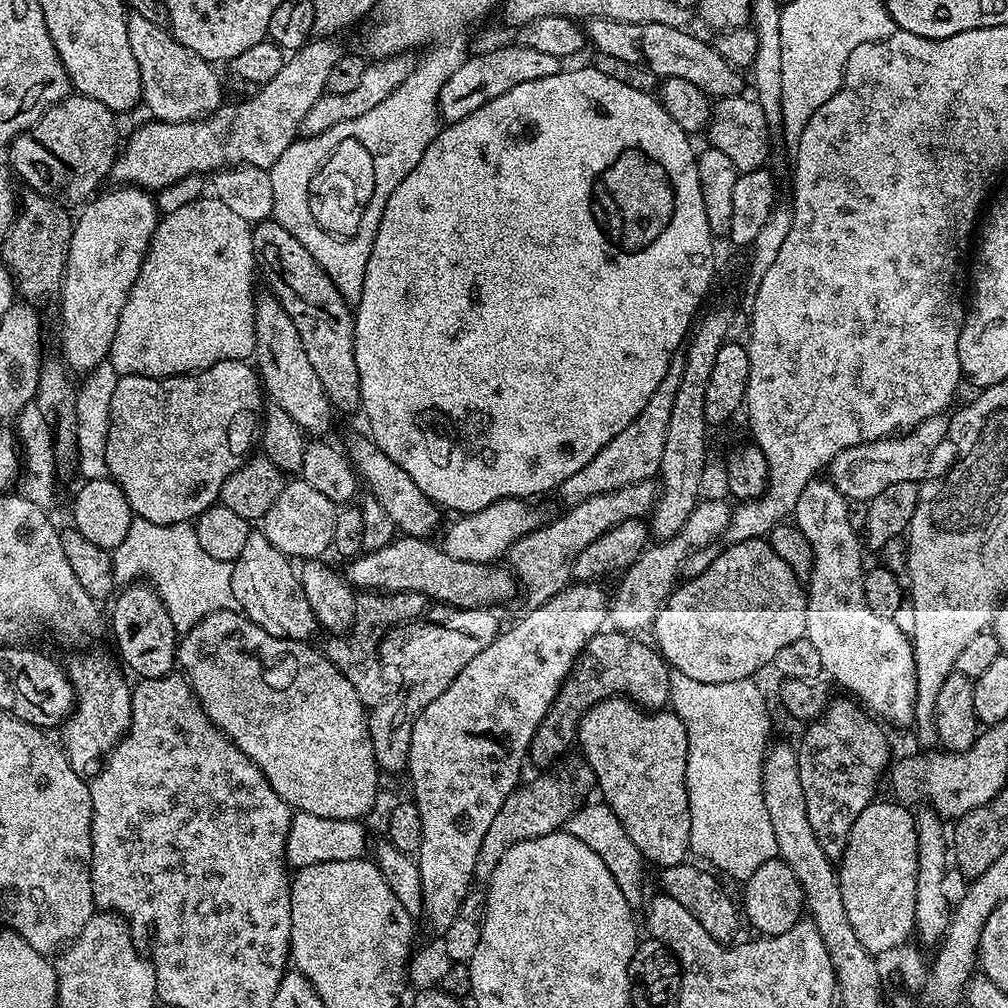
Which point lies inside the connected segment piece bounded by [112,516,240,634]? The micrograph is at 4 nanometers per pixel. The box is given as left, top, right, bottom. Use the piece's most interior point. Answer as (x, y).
(193, 585)

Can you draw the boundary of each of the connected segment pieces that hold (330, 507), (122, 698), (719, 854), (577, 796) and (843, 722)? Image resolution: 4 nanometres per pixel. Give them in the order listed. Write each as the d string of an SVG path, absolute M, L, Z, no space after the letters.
M292 478L285 483L274 506L266 510L262 518L262 531L289 558L320 558L325 555L324 551L332 548L337 511L338 505L326 498L326 494L314 490L314 486L310 486L303 478Z
M92 652L70 657L66 671L76 692L76 703L63 721L59 743L72 769L80 776L91 778L100 771L108 753L128 730L132 717L132 688L124 681L123 671L120 673L106 657L95 656Z
M673 671L670 678L670 701L671 711L676 713L676 717L686 726L688 735L688 757L686 758L686 790L688 791L688 805L690 806L690 842L689 849L696 852L704 860L709 860L711 867L717 873L729 876L732 880L747 882L767 860L773 859L777 855L776 843L774 842L774 826L770 826L770 814L766 812L766 802L764 801L764 786L762 784L762 774L764 773L764 753L769 747L768 731L772 728L772 720L768 717L768 704L764 701L764 692L756 685L755 679L739 680L738 682L694 682L694 678L686 678L686 674Z
M583 759L572 760L557 776L544 774L541 780L532 785L521 783L502 802L502 810L494 814L494 822L490 822L490 830L486 830L486 838L482 838L482 846L478 850L476 859L476 876L491 878L498 862L502 862L502 854L510 850L518 842L526 842L530 838L545 836L551 832L559 832L565 827L576 809L581 807L584 795L593 791L594 777L592 769Z
M844 698L848 700L833 699L828 707L807 725L808 728L804 732L804 737L798 743L798 778L802 778L802 794L806 794L806 815L810 817L810 827L814 830L814 838L818 838L818 846L822 846L822 850L830 857L833 862L839 861L844 855L848 839L850 838L850 830L854 826L854 822L858 818L858 814L862 814L862 810L866 810L866 806L873 803L877 799L876 791L880 788L880 779L885 779L886 773L890 768L890 759L888 760L888 740L884 737L884 732L879 728L881 725L875 719L869 716L863 707L855 699Z

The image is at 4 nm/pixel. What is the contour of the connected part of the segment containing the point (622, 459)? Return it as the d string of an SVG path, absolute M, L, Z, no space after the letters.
M672 370L665 380L650 394L650 402L642 406L642 414L622 430L609 444L602 446L598 454L578 474L566 478L566 482L560 485L558 492L568 499L568 502L584 500L587 496L602 494L610 490L618 490L622 486L637 484L643 480L653 479L660 471L662 462L662 450L666 446L666 430L670 422L670 413L674 407L674 394L678 394L682 376L679 371Z

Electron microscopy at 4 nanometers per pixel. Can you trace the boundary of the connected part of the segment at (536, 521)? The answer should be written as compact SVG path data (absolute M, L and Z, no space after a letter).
M506 496L477 512L461 515L448 529L445 527L442 547L450 558L475 564L492 564L500 555L507 553L514 542L518 542L528 532L535 531L542 524L542 518L531 508L527 499L519 496Z

